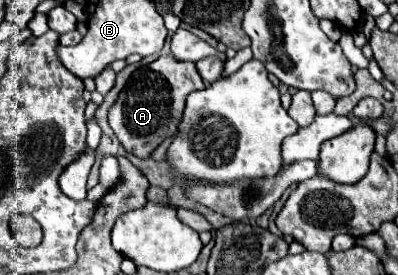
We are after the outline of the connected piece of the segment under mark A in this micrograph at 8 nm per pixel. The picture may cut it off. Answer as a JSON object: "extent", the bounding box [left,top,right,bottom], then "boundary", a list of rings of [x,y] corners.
{"extent":[109,56,205,158],"boundary":[[[159,56],[149,66],[141,66],[131,74],[129,82],[109,110],[109,126],[127,152],[137,158],[149,158],[165,138],[177,134],[187,94],[203,88],[205,84],[193,62],[181,62],[173,56]]]}

